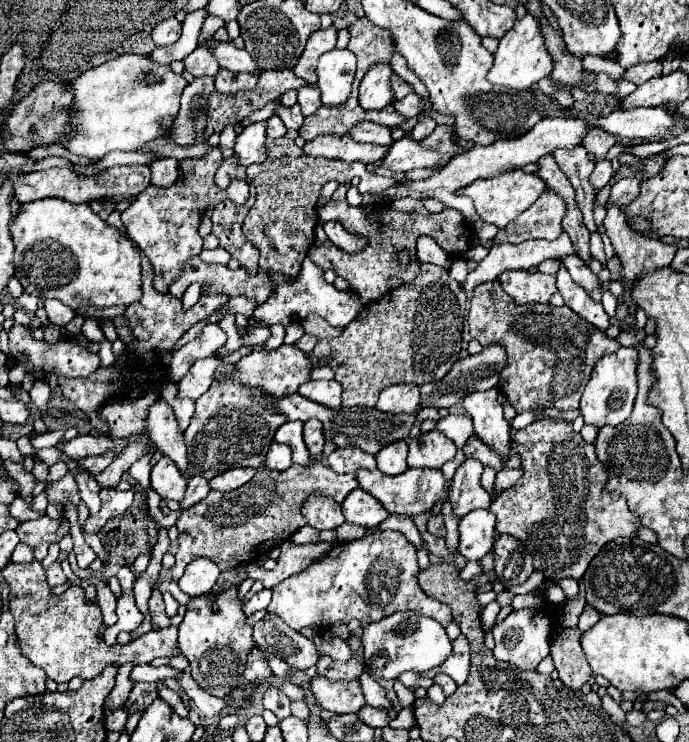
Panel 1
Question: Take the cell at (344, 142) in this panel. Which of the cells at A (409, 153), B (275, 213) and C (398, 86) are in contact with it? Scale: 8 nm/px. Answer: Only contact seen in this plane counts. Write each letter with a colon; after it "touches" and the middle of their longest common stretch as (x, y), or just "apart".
A: touches (385, 155)
B: touches (331, 158)
C: apart

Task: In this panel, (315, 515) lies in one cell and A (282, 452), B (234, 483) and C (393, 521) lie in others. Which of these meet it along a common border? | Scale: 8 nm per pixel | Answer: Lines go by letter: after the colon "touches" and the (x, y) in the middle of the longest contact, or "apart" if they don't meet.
A: apart
B: apart
C: apart

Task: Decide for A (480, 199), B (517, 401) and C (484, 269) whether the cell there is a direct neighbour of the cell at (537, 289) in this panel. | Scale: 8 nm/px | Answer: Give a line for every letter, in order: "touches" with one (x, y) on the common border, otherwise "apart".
A: apart
B: touches (514, 299)
C: touches (510, 269)

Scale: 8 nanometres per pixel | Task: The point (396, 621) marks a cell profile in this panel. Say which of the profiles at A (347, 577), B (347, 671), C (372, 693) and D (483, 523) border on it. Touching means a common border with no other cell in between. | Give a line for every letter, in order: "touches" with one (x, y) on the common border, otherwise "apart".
A: touches (408, 611)
B: touches (363, 659)
C: touches (369, 674)
D: apart

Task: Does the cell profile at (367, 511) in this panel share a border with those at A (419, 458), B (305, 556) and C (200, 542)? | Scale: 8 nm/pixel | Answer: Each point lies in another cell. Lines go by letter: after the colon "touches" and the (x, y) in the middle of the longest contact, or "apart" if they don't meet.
A: apart
B: apart
C: touches (348, 494)

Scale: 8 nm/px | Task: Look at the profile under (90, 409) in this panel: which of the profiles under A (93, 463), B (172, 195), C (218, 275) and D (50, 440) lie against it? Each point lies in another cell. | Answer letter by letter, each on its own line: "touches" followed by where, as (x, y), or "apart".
A: apart
B: touches (154, 275)
C: touches (218, 292)
D: apart

